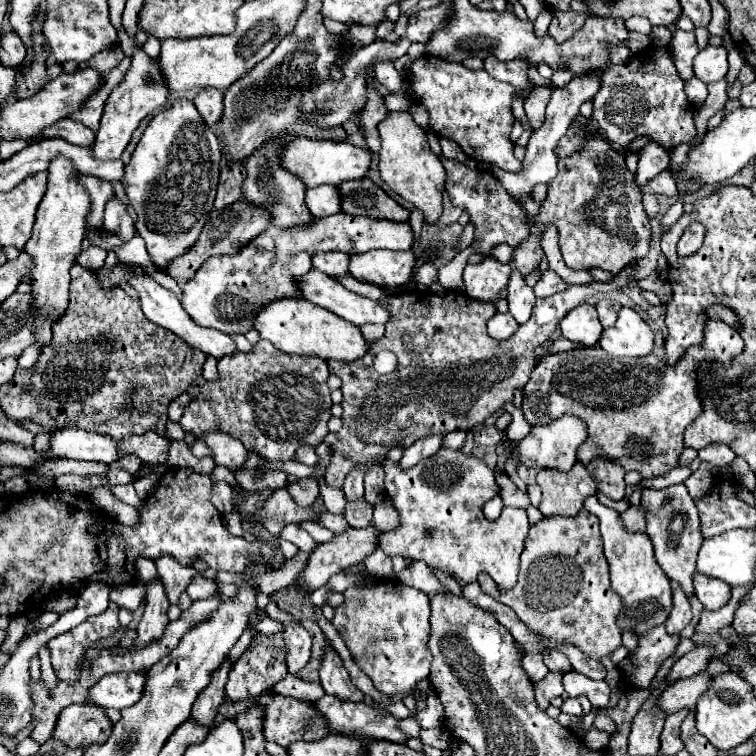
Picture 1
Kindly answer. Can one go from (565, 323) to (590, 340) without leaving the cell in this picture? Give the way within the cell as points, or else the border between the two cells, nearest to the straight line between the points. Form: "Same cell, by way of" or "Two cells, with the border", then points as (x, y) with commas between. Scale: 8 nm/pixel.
Same cell, by way of (578, 331)

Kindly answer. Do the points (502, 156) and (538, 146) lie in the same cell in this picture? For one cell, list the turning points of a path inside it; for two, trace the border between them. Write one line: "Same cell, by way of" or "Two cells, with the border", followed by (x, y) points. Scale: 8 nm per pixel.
Two cells, with the border (506, 172), (520, 172), (520, 170), (522, 169), (522, 162)

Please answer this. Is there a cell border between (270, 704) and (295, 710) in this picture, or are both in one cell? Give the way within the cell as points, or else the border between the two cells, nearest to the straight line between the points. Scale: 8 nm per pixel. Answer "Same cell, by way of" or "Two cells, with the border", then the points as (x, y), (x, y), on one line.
Same cell, by way of (284, 708), (292, 713)

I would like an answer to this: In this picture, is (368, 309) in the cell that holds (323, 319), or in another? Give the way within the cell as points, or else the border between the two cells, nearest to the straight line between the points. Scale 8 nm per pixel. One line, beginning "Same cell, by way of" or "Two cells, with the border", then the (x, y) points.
Two cells, with the border (299, 297), (305, 298), (316, 304), (316, 306), (325, 308), (341, 319), (346, 320), (346, 322), (359, 327)

